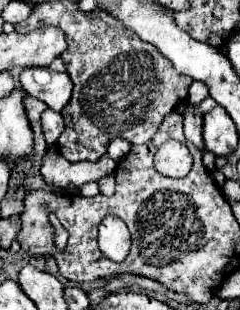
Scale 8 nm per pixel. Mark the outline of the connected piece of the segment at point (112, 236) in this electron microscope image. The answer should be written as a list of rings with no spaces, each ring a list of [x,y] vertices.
[[[107,216],[99,224],[99,248],[107,258],[111,258],[115,262],[125,260],[125,256],[129,254],[129,248],[131,248],[131,236],[121,218]]]

